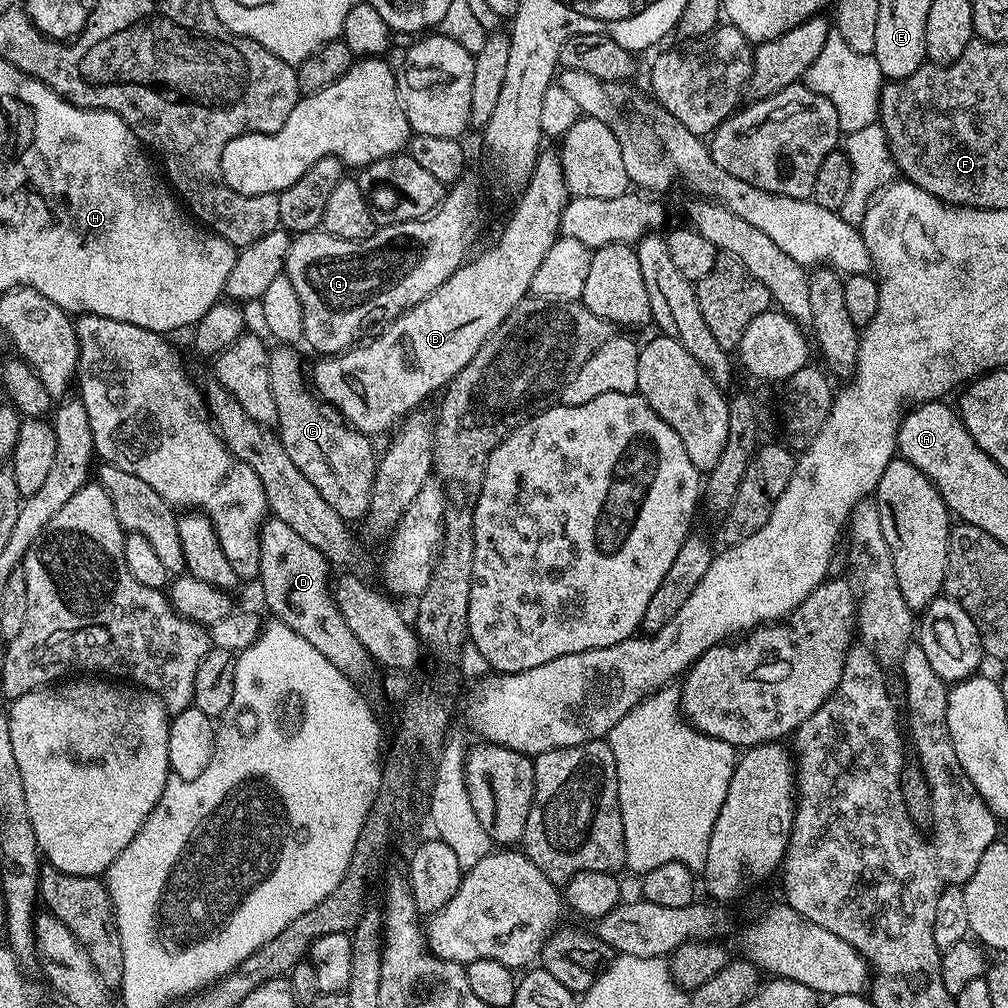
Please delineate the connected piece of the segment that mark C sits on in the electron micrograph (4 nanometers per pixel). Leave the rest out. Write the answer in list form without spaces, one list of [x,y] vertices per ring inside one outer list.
[[[276,346],[268,353],[268,369],[270,370],[270,390],[274,394],[274,406],[278,406],[278,422],[275,431],[278,433],[286,453],[298,470],[310,480],[311,485],[322,494],[326,500],[347,522],[360,522],[368,515],[372,483],[376,477],[378,452],[372,449],[373,441],[363,432],[357,431],[346,423],[343,416],[332,407],[324,403],[310,387],[306,379],[306,364],[300,361],[300,356],[292,346]]]

